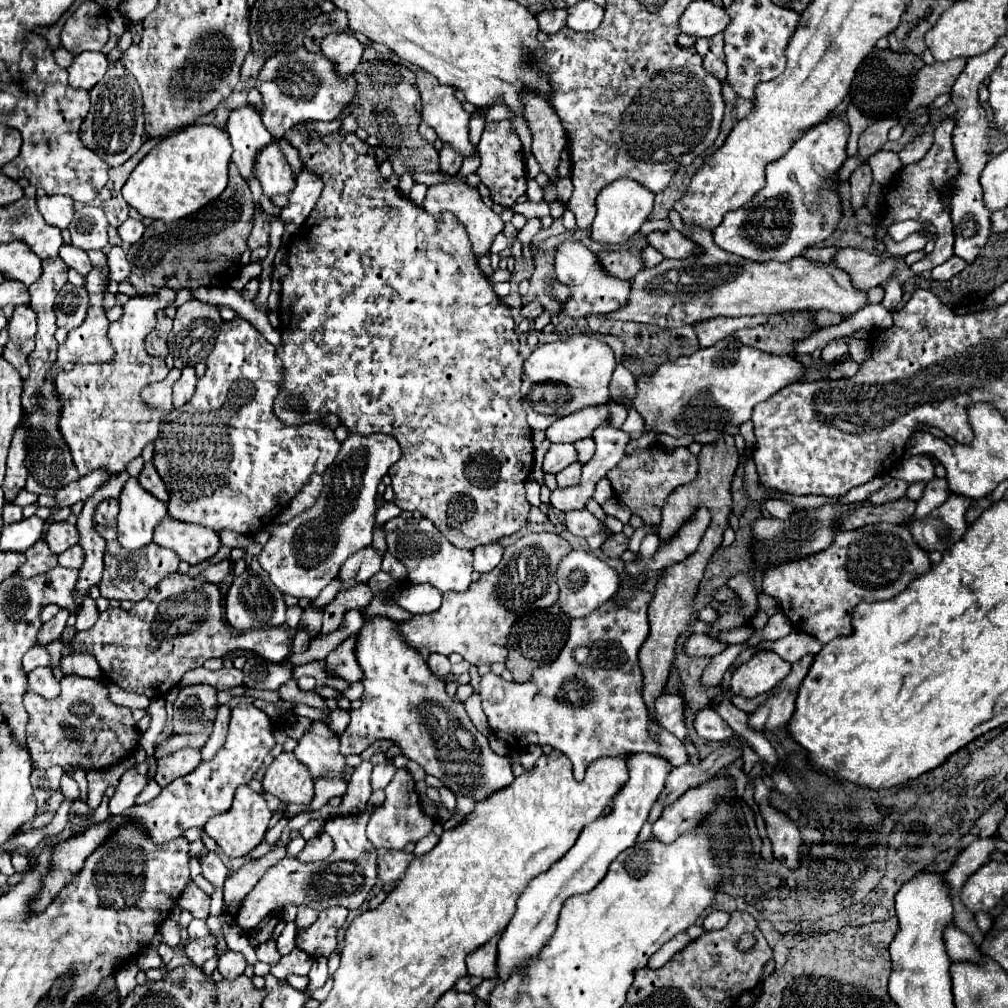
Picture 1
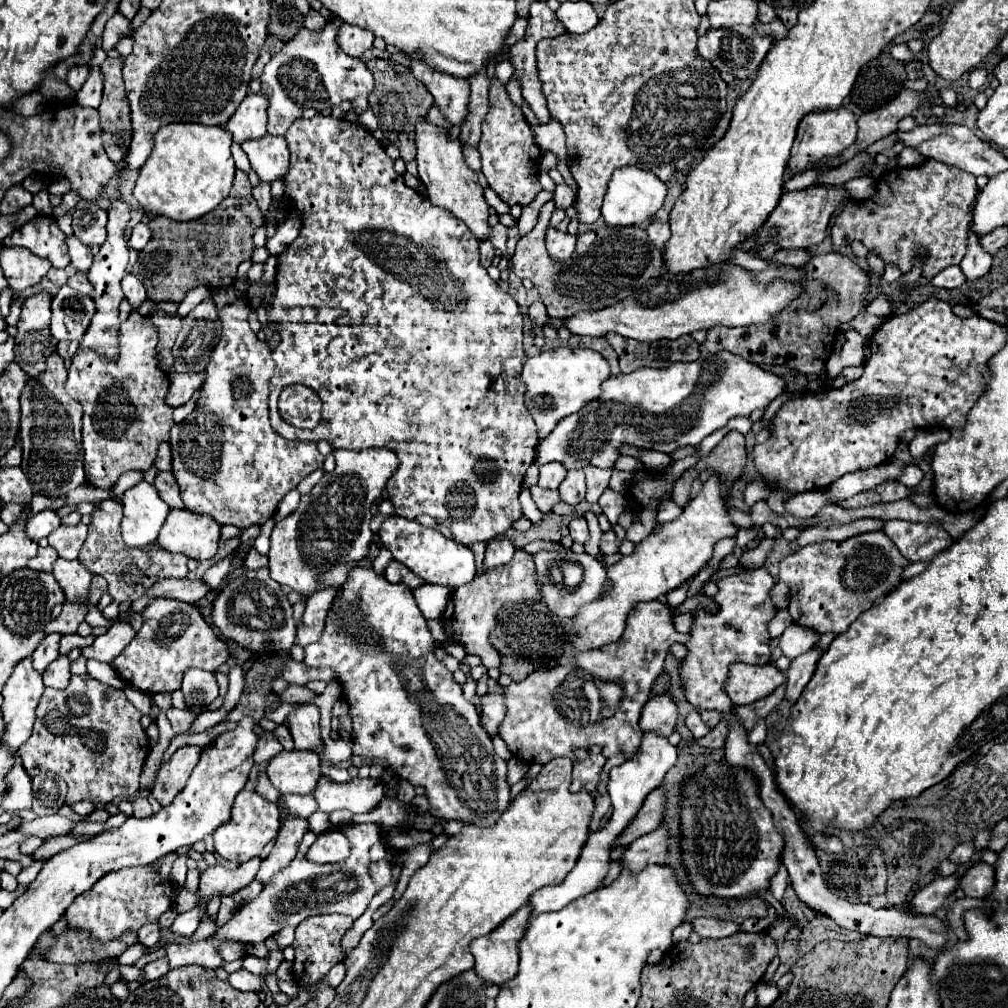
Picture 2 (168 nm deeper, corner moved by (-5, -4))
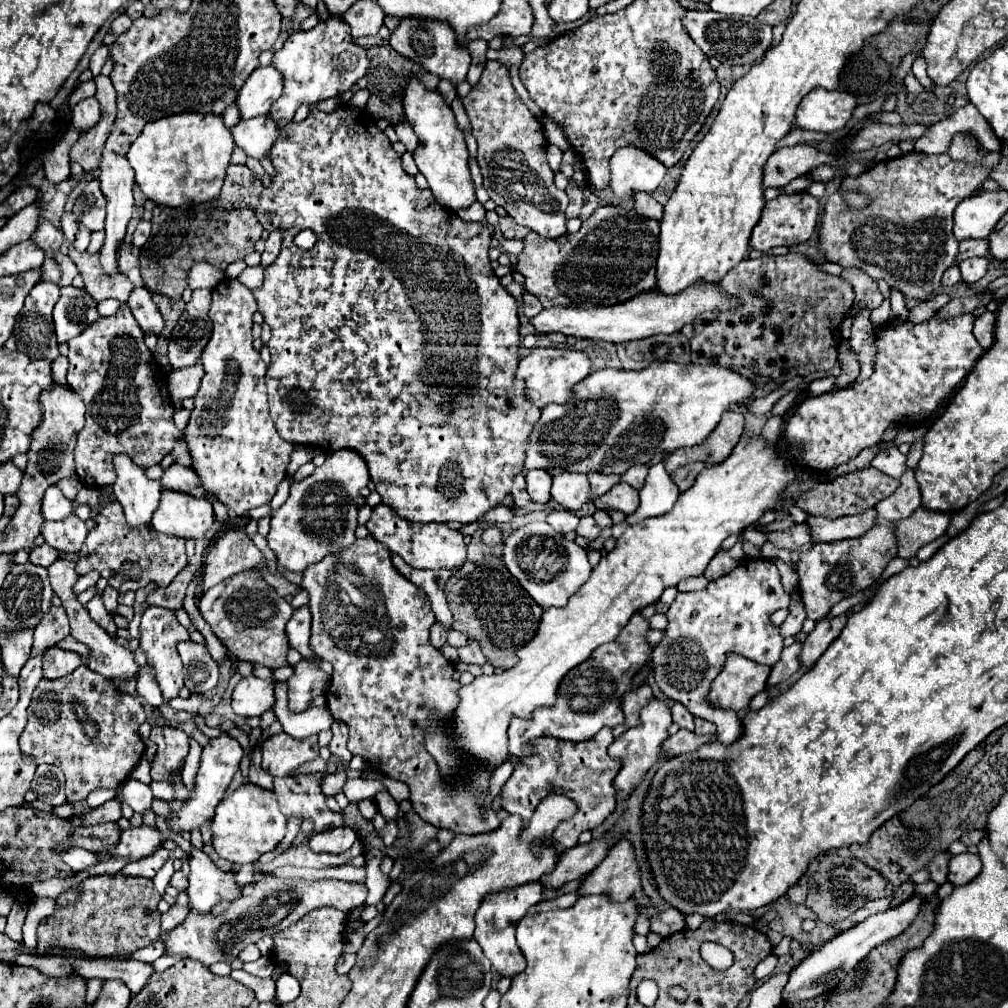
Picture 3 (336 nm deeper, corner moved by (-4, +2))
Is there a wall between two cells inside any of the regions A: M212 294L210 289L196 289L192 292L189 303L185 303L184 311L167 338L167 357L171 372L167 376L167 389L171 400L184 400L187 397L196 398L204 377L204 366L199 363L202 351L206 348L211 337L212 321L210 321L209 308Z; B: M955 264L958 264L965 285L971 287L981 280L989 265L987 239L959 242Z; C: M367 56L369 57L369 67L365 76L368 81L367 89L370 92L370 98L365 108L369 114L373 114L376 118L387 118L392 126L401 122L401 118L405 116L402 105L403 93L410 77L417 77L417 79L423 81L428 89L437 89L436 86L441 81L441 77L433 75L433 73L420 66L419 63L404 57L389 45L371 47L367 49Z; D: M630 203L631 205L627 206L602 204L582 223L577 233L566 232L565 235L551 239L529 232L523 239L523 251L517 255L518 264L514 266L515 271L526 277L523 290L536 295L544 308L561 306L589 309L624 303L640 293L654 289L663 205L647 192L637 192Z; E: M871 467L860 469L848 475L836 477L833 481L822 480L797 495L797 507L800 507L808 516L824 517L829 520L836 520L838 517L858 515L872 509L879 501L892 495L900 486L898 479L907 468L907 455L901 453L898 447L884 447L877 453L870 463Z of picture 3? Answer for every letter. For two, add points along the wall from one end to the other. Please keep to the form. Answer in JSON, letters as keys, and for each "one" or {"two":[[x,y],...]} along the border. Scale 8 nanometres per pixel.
{"A":{"two":[[198,363],[195,362],[171,371]]},"B":{"two":[[988,258],[985,256],[974,256],[964,259],[958,264]]},"C":"one","D":{"two":[[631,204],[641,215],[653,218],[659,222]]},"E":{"two":[[871,467],[877,468],[897,479]]}}

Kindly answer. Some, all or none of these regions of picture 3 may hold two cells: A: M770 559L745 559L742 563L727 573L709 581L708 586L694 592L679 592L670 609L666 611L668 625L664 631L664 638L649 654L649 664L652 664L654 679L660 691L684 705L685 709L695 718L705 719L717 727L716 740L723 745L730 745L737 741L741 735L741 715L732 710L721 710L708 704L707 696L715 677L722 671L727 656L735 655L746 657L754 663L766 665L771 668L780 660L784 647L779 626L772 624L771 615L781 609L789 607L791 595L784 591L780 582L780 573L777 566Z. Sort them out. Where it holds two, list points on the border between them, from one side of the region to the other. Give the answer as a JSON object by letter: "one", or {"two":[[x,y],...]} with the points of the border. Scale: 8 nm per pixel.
{"A":"one"}

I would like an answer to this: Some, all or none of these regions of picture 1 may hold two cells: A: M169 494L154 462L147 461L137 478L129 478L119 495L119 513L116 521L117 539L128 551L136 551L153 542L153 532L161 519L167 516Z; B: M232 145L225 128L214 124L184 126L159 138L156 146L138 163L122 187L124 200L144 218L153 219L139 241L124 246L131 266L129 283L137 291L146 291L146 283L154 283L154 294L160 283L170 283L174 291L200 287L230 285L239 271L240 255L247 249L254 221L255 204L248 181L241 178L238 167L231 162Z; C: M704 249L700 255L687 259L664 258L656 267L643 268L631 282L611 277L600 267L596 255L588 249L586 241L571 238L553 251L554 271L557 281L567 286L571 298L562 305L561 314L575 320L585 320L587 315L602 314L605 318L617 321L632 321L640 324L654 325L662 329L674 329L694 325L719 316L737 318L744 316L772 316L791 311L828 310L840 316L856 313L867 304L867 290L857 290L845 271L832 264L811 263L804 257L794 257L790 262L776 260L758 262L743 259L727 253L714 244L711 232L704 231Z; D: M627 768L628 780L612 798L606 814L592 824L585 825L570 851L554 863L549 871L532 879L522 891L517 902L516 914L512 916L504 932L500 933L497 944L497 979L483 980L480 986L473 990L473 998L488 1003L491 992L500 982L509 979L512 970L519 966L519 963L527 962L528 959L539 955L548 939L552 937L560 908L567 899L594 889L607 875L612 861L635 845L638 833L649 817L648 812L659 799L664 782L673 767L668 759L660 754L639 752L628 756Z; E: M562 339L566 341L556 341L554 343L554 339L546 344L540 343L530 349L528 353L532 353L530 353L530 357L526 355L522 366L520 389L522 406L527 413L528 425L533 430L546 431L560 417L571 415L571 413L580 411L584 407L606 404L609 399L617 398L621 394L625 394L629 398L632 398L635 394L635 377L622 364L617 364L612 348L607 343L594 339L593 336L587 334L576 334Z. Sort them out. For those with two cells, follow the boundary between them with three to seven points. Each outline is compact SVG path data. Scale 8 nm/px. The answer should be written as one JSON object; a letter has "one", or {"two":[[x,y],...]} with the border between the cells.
{"A":{"two":[[137,478],[136,481],[145,490],[166,504]]},"B":{"two":[[230,161],[225,189],[203,208],[169,222],[153,220]]},"C":{"two":[[631,282],[625,303],[616,310],[611,310],[604,314]]},"D":"one","E":{"two":[[617,364],[611,374],[608,386],[608,392],[611,397]]}}

